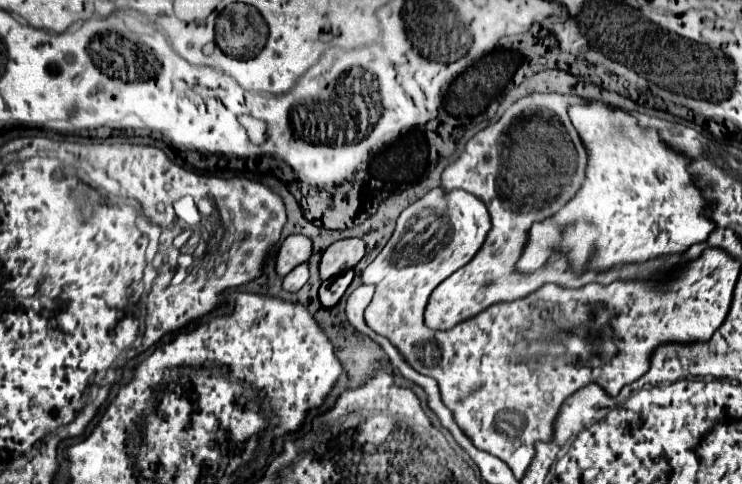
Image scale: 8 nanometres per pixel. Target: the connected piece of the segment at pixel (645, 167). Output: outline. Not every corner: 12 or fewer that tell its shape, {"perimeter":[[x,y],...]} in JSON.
{"perimeter":[[602,101],[570,107],[586,181],[532,227],[582,271],[682,253],[714,223],[688,161]]}

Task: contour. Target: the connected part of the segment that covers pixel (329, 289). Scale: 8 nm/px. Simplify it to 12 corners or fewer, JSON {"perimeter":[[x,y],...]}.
{"perimeter":[[344,271],[322,281],[320,299],[324,307],[340,301],[352,283],[354,271]]}

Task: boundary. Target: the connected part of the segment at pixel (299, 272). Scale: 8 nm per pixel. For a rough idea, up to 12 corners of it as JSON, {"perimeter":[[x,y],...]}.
{"perimeter":[[300,263],[284,277],[284,291],[294,293],[308,281],[308,265]]}

